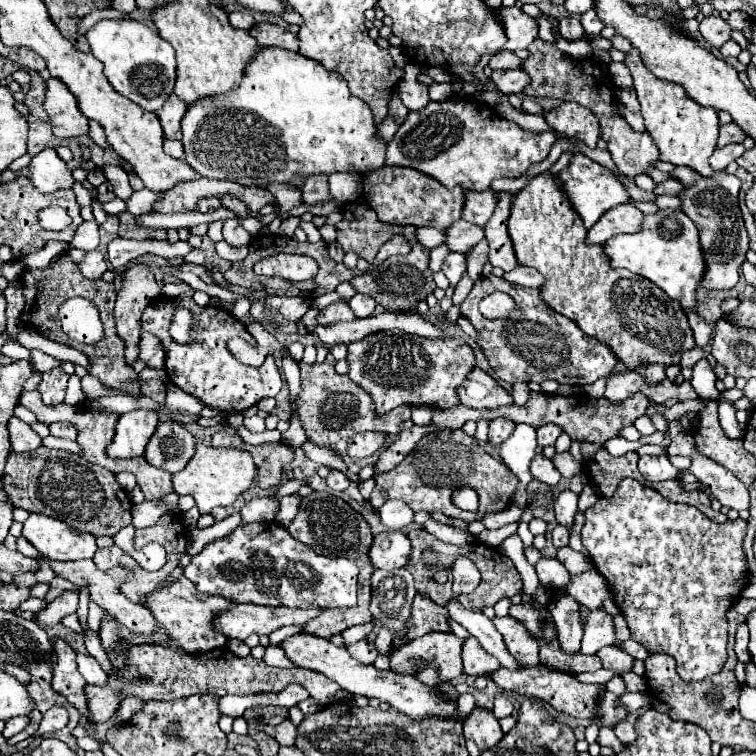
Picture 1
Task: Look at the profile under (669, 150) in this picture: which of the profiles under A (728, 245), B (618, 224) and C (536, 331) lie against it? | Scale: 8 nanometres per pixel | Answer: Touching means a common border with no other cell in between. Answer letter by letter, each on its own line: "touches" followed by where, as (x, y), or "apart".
A: touches (695, 171)
B: apart
C: apart

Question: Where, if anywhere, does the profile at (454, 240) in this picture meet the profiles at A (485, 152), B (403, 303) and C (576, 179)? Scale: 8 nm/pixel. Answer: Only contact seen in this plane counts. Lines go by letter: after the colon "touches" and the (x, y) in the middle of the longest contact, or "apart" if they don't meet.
A: apart
B: apart
C: apart

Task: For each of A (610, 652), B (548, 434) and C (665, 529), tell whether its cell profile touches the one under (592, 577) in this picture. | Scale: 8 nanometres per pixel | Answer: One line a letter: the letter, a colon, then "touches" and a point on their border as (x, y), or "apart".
A: apart
B: apart
C: touches (604, 579)

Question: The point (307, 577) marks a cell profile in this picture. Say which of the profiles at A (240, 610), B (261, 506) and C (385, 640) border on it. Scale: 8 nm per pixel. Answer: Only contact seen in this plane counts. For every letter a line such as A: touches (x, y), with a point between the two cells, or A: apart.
A: touches (278, 606)
B: touches (257, 522)
C: apart

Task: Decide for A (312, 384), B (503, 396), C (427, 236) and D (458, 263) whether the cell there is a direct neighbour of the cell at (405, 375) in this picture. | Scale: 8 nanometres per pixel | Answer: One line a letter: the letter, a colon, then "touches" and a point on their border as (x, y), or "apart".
A: touches (372, 400)
B: touches (462, 382)
C: apart
D: apart

